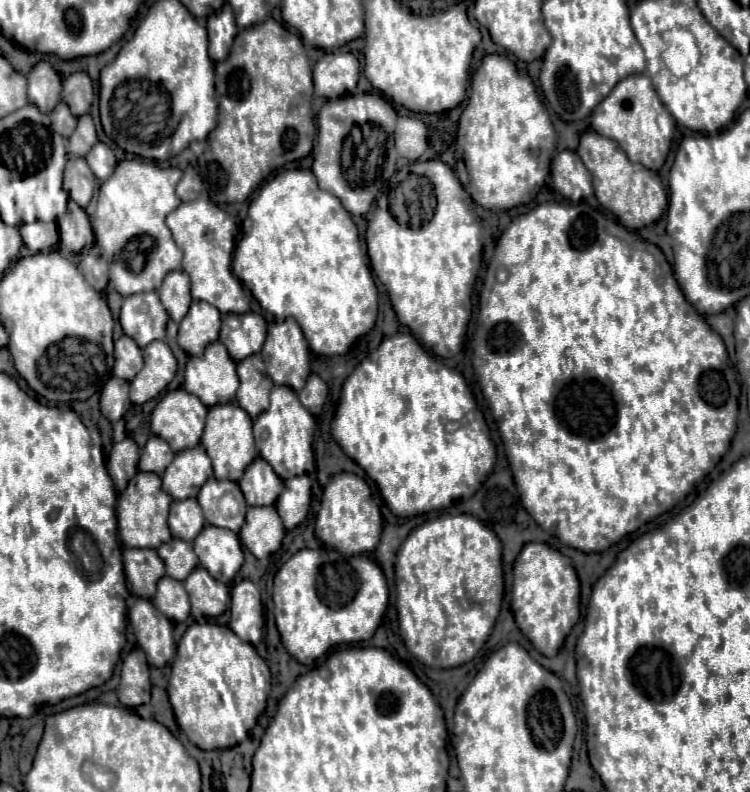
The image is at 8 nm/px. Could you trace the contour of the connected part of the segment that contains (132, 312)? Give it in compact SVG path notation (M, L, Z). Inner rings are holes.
M142 292L124 298L120 310L120 326L126 336L134 338L140 348L154 340L164 340L170 316L156 292Z

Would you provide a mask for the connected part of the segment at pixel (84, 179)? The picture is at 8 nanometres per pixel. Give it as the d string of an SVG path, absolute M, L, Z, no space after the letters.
M70 158L68 160L66 170L64 170L62 188L70 194L70 198L78 206L82 206L82 208L88 206L92 192L94 192L94 174L88 168L84 158Z

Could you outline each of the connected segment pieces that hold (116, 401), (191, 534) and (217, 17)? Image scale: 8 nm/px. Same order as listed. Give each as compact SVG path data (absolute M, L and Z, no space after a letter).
M116 376L106 382L100 396L100 410L110 422L116 422L124 416L126 404L128 404L128 388L130 388L130 382Z
M194 498L188 500L174 500L170 506L168 526L174 538L182 538L184 542L192 542L200 530L204 528L204 514L202 508Z
M224 4L220 12L210 14L210 18L206 20L206 30L208 30L208 54L214 62L220 62L222 58L226 58L238 32L230 4Z

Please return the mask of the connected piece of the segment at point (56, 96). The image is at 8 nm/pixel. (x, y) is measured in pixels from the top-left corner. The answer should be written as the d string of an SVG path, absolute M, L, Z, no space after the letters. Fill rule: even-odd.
M38 62L28 74L28 100L44 114L50 114L60 102L60 90L62 78L48 62Z

